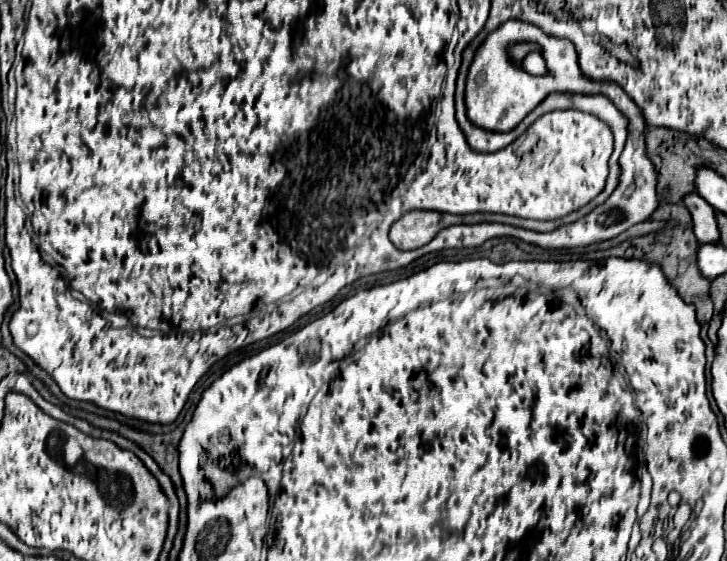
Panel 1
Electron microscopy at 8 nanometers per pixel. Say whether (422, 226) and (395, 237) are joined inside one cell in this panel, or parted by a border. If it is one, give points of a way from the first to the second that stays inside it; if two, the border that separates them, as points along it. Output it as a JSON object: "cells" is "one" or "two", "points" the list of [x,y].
{"cells":"one","points":[[409,233]]}

